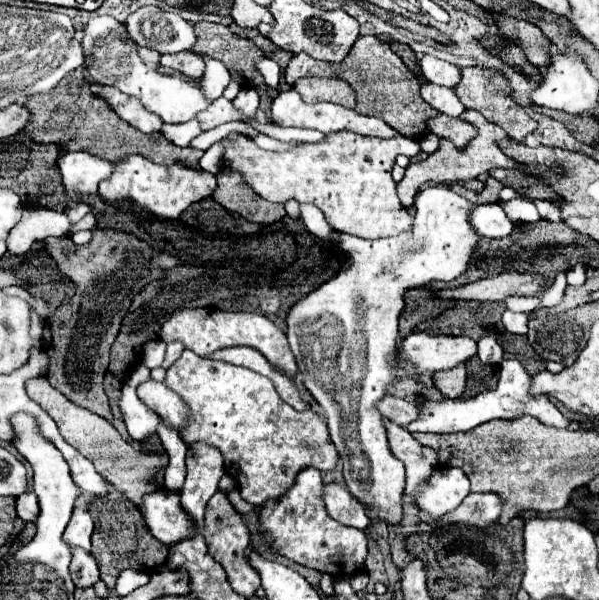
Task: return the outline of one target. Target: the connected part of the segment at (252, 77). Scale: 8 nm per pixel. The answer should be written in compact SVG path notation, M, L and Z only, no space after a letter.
M199 21L195 23L195 33L197 33L197 41L195 41L195 53L199 55L205 55L205 57L213 57L213 59L219 59L225 63L225 67L229 69L231 77L241 85L241 87L261 87L261 89L267 89L267 93L271 97L277 97L279 91L273 89L273 87L267 87L261 73L257 73L257 61L261 61L265 55L263 51L251 41L251 39L243 39L235 33L231 33L229 27L225 25L217 25L217 23L207 23L207 21Z

